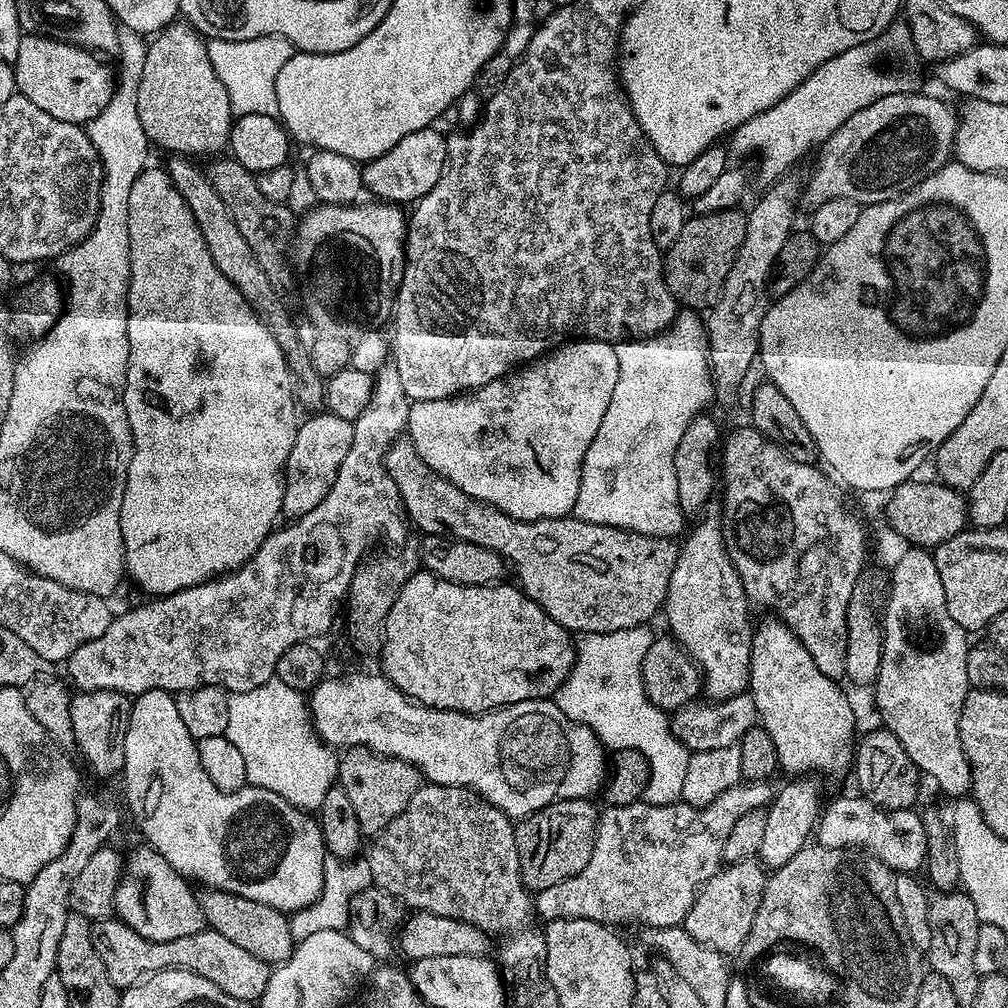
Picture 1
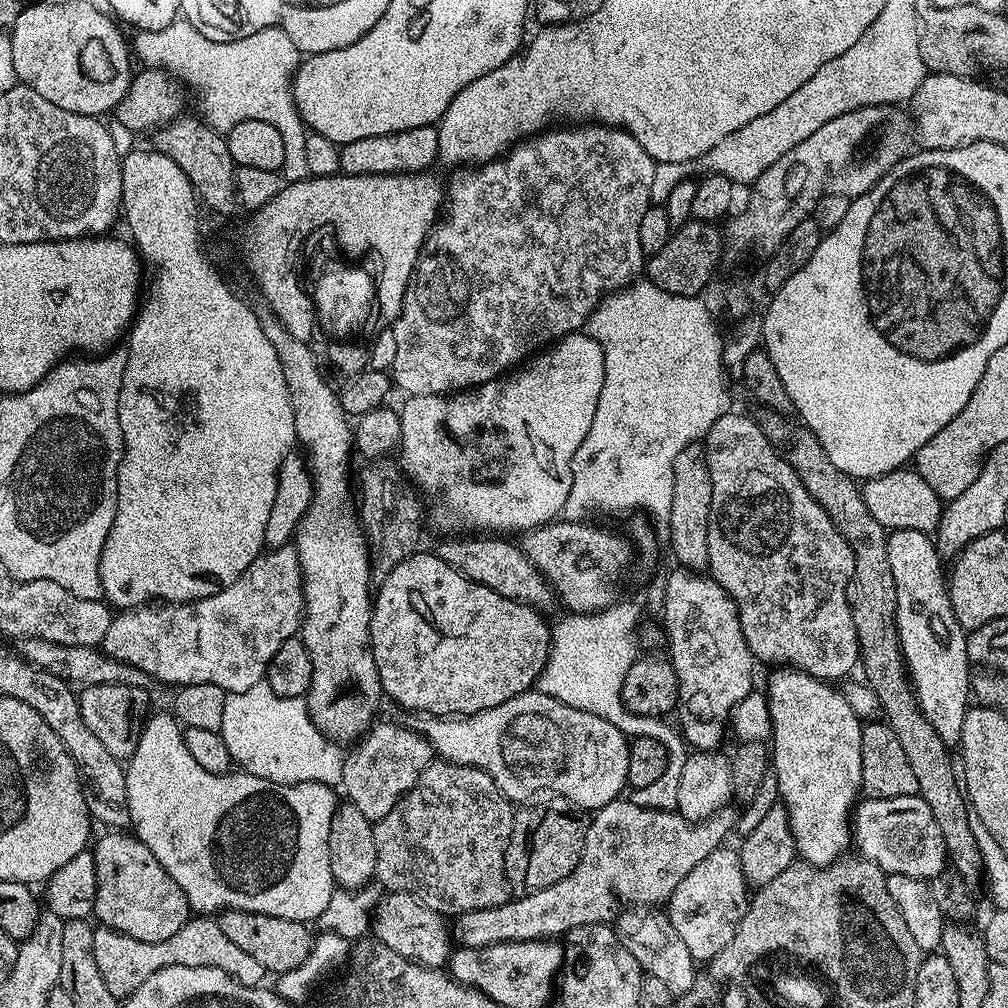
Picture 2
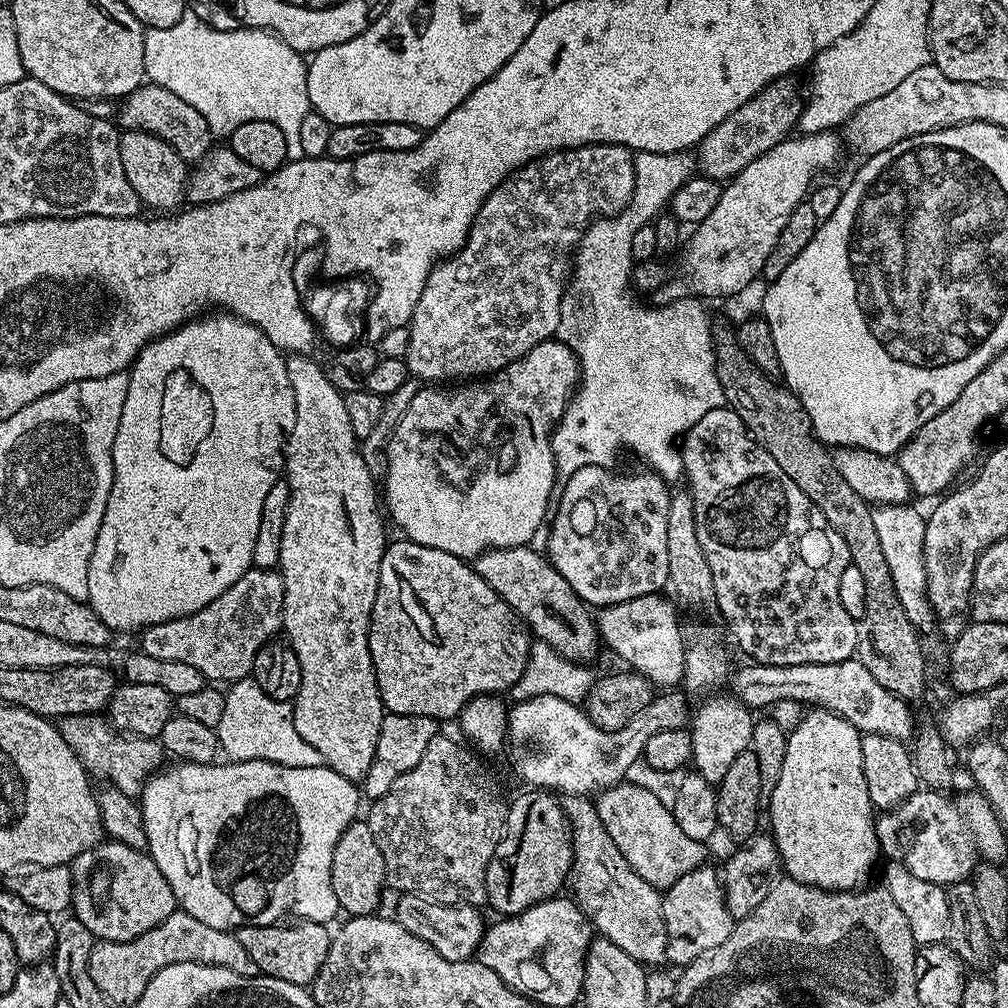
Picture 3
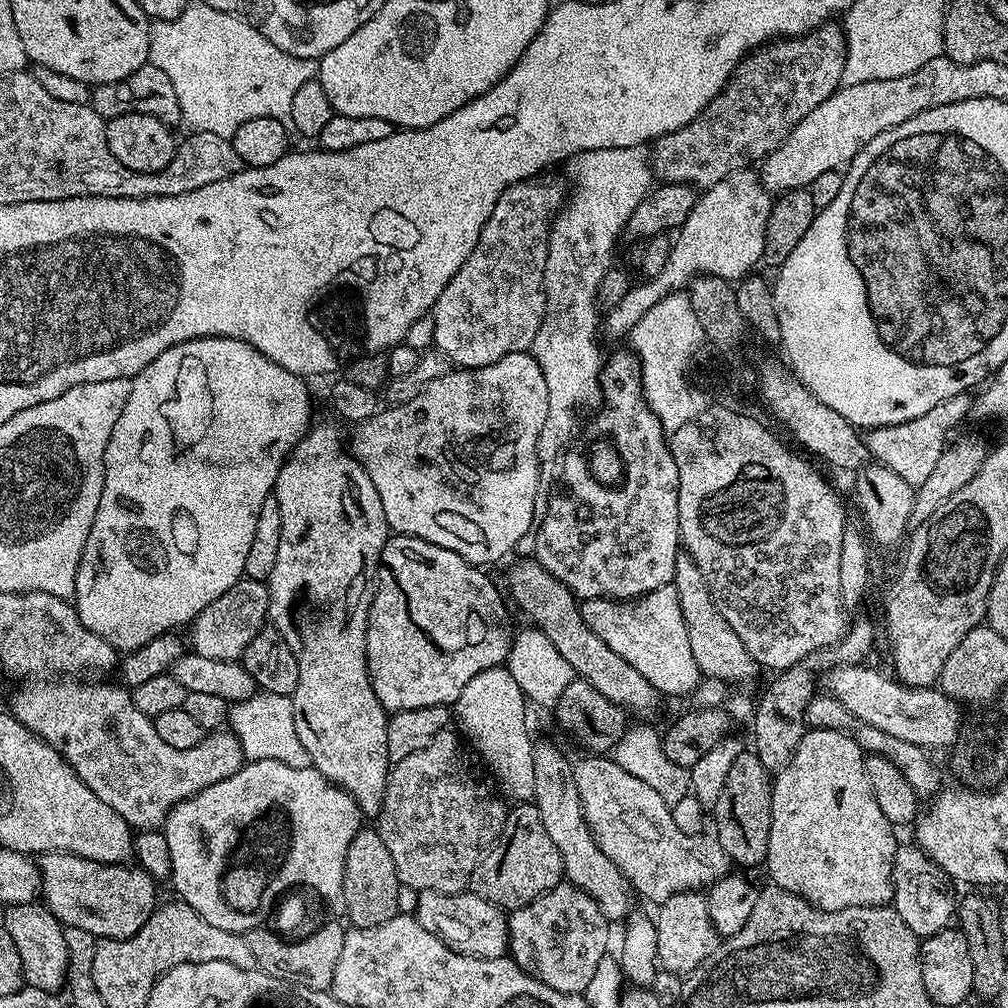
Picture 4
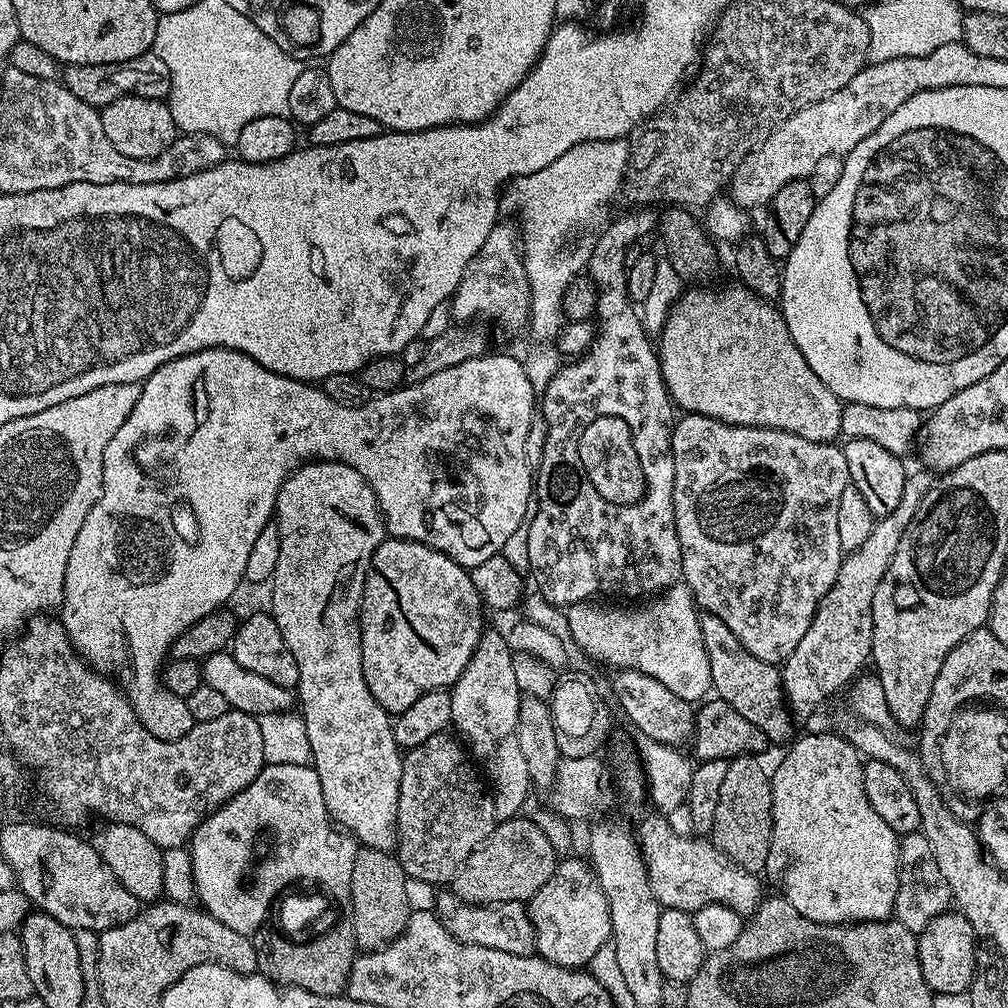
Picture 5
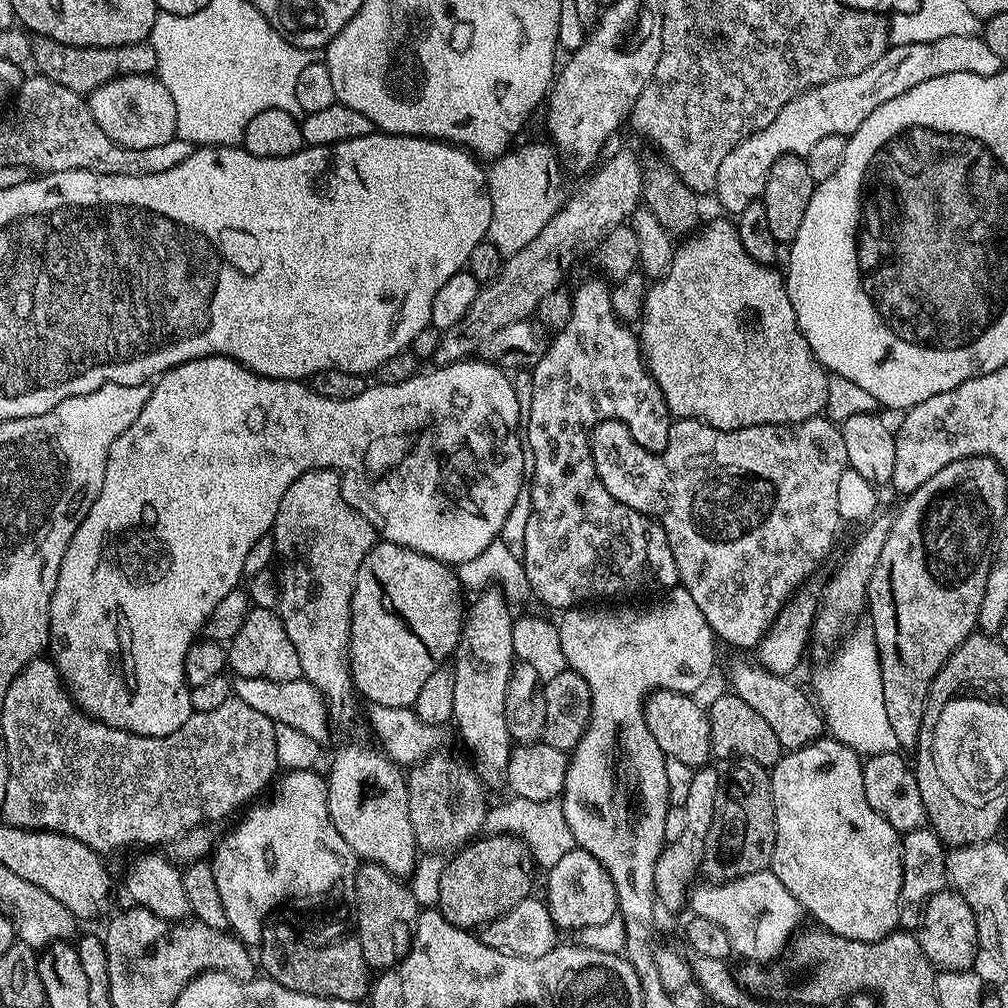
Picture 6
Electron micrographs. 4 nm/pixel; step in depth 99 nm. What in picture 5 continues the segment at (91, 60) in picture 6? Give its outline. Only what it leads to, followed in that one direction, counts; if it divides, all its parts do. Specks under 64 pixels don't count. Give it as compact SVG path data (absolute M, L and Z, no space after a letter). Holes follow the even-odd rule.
M153 50L121 64L69 64L63 69L62 83L74 98L82 98L82 102L99 110L123 96L164 100L170 90L170 70Z

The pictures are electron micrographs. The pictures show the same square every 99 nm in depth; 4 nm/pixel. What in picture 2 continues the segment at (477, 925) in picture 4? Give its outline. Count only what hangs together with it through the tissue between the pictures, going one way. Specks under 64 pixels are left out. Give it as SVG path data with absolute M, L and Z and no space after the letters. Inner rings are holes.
M388 892L379 901L370 928L375 939L425 968L443 969L454 951L449 921L421 900L415 900L409 892Z

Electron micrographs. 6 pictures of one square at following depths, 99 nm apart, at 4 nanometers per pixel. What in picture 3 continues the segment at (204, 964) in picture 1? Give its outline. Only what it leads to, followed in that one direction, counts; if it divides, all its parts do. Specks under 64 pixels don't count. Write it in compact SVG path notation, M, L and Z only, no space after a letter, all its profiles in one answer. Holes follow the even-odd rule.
M177 910L166 918L166 922L154 926L154 930L146 930L146 934L130 942L96 940L90 950L90 978L94 978L94 986L102 990L113 1006L131 1006L142 998L142 990L158 970L191 960L234 970L234 974L243 976L254 976L258 972L254 958L246 954L235 934L214 930L214 926L206 926L206 922L198 922L198 918L190 918L190 914Z

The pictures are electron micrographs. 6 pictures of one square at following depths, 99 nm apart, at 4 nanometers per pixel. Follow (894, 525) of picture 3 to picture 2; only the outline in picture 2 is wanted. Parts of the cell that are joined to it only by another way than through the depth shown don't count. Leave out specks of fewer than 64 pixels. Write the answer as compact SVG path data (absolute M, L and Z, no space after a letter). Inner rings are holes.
M905 528L888 532L888 549L894 586L898 586L898 638L912 695L938 738L947 746L959 745L964 715L970 707L968 638L950 606L946 568L940 565L940 551L929 533Z

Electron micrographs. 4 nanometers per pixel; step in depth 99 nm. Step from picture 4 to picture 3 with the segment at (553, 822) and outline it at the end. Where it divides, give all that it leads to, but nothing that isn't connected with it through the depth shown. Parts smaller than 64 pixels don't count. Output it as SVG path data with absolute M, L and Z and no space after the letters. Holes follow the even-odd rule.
M565 795L564 817L572 833L571 895L603 939L614 942L618 950L626 950L630 958L645 966L660 966L668 960L668 935L662 918L661 889L650 886L622 858L614 838L606 834L595 803L588 796Z

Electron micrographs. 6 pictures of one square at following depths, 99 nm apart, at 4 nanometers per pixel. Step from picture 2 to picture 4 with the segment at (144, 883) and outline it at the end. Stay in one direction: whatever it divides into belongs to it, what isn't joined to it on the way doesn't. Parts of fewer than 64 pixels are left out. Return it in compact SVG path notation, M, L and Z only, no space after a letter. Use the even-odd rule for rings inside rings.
M45 852L39 857L38 863L43 903L58 917L60 923L67 927L86 930L105 940L125 940L138 934L138 930L146 926L150 914L158 907L157 881L139 866L99 864L77 856L74 852Z

